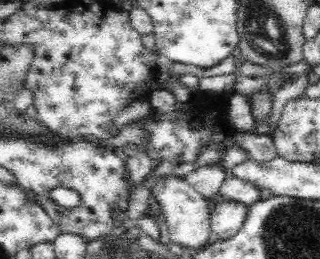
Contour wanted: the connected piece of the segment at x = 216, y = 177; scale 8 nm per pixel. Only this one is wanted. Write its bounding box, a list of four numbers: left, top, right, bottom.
[185,165,231,198]

